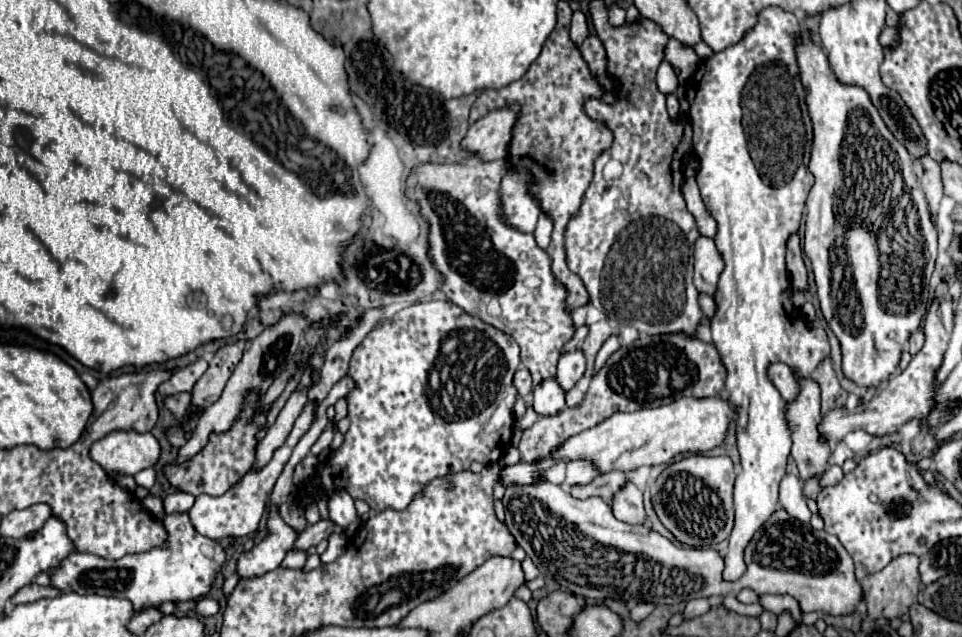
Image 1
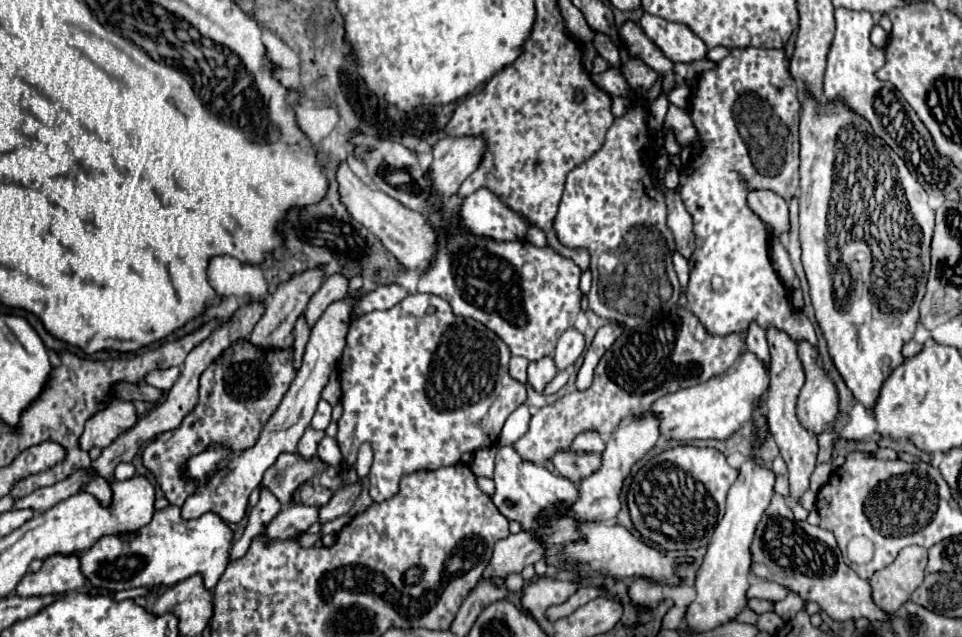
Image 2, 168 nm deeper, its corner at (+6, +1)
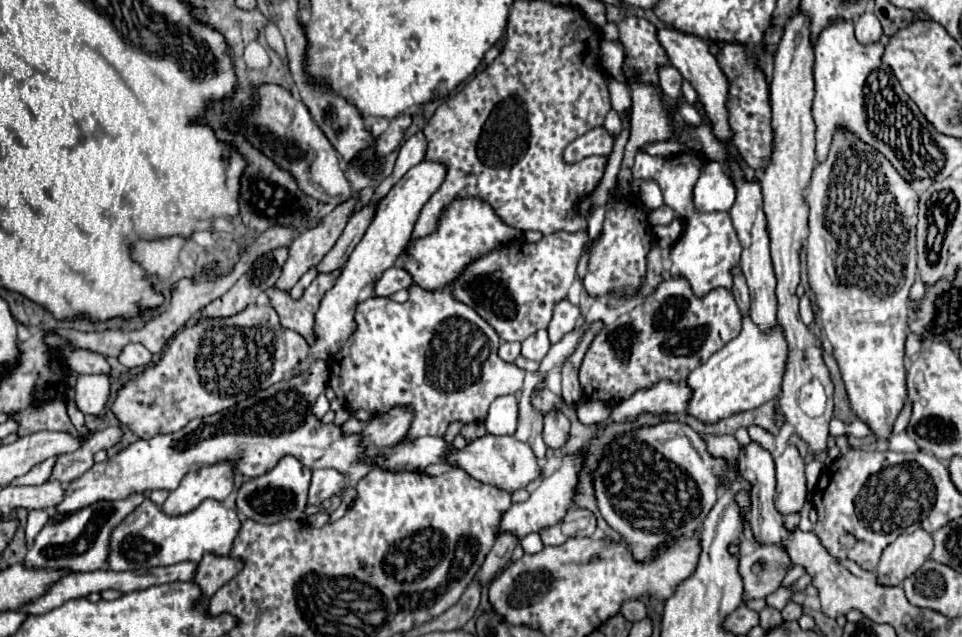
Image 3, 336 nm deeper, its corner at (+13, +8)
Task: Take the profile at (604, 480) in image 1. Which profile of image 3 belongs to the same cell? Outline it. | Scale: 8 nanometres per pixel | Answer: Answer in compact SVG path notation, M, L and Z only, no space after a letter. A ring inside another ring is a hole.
M561 412L545 414L543 440L551 450L561 450L569 440L569 420Z

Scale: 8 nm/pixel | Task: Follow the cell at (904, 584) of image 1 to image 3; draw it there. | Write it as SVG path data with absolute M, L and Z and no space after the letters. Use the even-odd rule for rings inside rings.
M913 532L899 536L891 542L877 564L877 582L881 586L899 586L905 578L913 576L933 550L933 538L927 532Z

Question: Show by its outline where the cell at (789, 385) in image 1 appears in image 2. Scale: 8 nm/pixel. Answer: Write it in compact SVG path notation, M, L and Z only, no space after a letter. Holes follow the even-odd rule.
M750 323L748 331L746 331L746 349L756 353L766 365L770 363L770 351L768 351L766 333L758 323Z

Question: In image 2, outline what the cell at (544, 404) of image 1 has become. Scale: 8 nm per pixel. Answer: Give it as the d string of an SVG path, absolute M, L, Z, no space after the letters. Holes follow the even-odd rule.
M544 357L536 363L530 363L528 365L528 383L538 391L542 393L546 383L556 375L556 365L554 365L554 359L552 357Z

